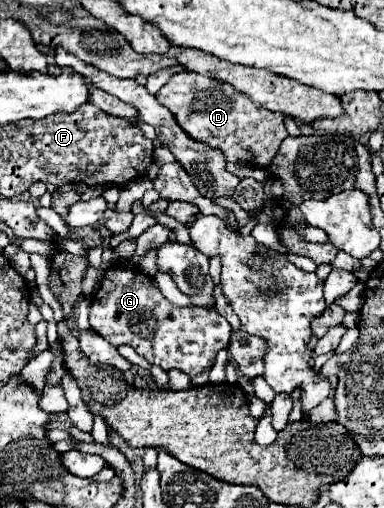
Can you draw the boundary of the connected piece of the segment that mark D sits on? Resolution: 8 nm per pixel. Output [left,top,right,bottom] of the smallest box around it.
[157,69,287,169]

